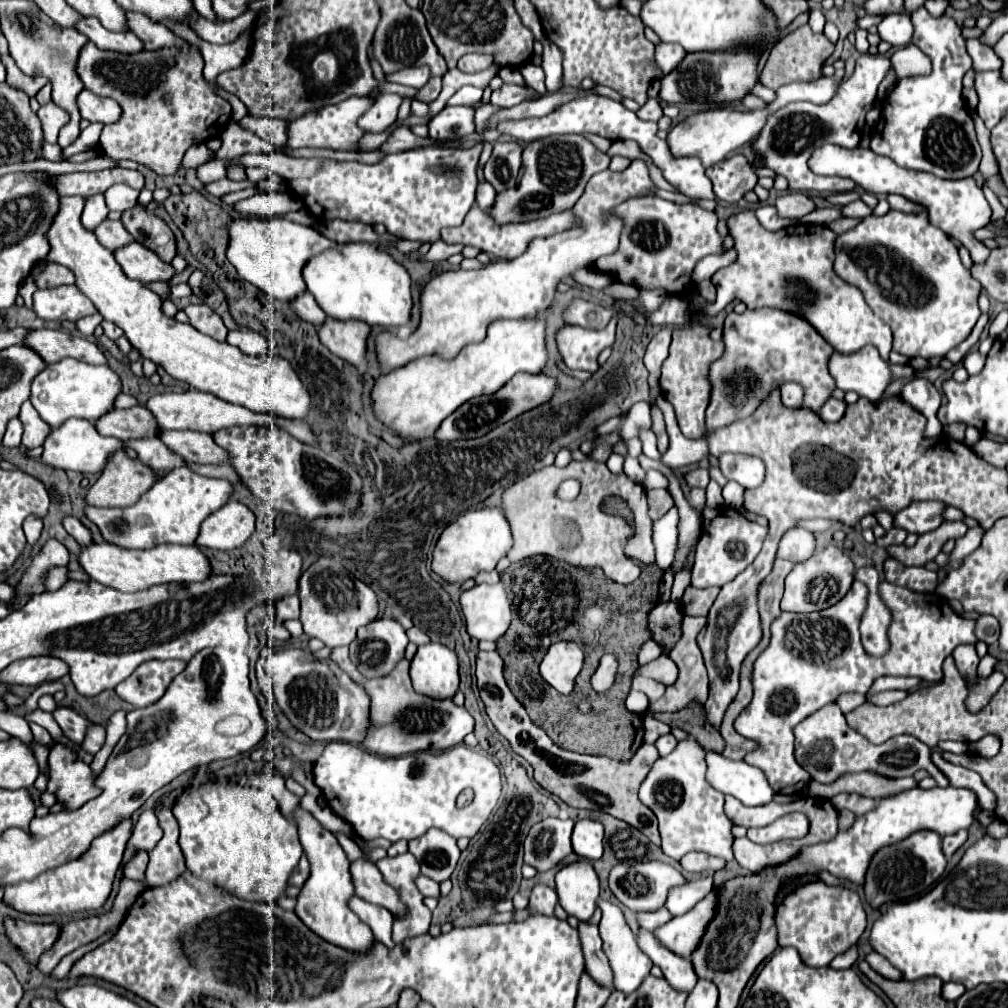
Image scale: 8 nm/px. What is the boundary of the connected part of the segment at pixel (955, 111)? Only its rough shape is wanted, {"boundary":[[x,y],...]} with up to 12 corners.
{"boundary":[[912,12],[928,76],[898,80],[870,148],[970,178],[982,148],[962,98],[972,68],[950,16]]}

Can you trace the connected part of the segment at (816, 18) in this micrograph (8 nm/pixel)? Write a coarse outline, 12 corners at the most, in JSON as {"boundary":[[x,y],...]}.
{"boundary":[[820,9],[812,10],[808,24],[813,32],[823,32],[826,20]]}

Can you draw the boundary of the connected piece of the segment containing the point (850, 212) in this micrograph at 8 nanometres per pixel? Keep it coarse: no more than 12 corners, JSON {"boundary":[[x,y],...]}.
{"boundary":[[862,200],[844,206],[848,218],[866,218],[872,214]]}

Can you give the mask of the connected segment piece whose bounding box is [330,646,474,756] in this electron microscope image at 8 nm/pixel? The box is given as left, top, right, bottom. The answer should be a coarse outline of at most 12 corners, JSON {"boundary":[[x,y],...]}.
{"boundary":[[330,656],[370,704],[362,746],[380,756],[446,750],[474,730],[452,700],[412,688],[408,660],[366,678]]}

